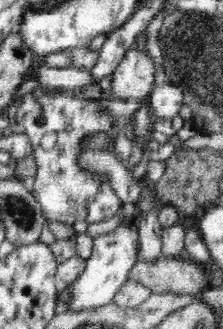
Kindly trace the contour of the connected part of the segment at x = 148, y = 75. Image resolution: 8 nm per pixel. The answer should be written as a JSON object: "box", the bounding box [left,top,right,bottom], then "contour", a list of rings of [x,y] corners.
{"box":[111,48,157,99],"contour":[[[135,48],[125,53],[123,61],[115,69],[111,81],[111,95],[117,99],[147,98],[151,96],[157,83],[157,61],[147,50]]]}

